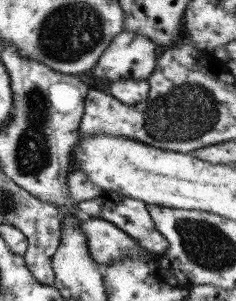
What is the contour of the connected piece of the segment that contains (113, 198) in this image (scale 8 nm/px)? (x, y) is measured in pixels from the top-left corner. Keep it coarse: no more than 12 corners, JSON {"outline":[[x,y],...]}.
{"outline":[[107,191],[78,202],[156,256],[168,247],[147,204]]}

